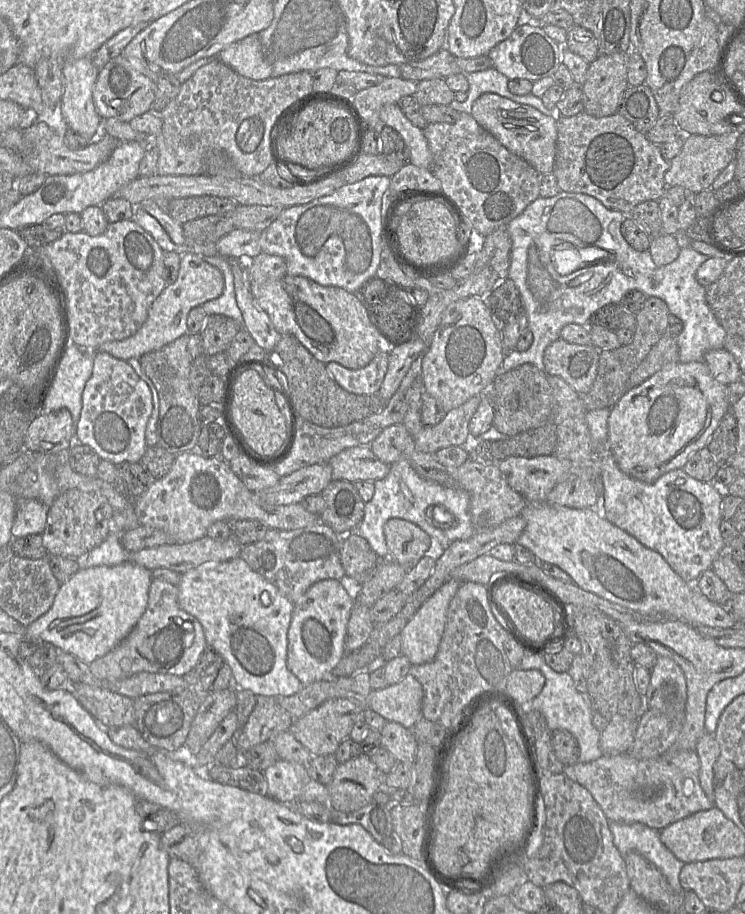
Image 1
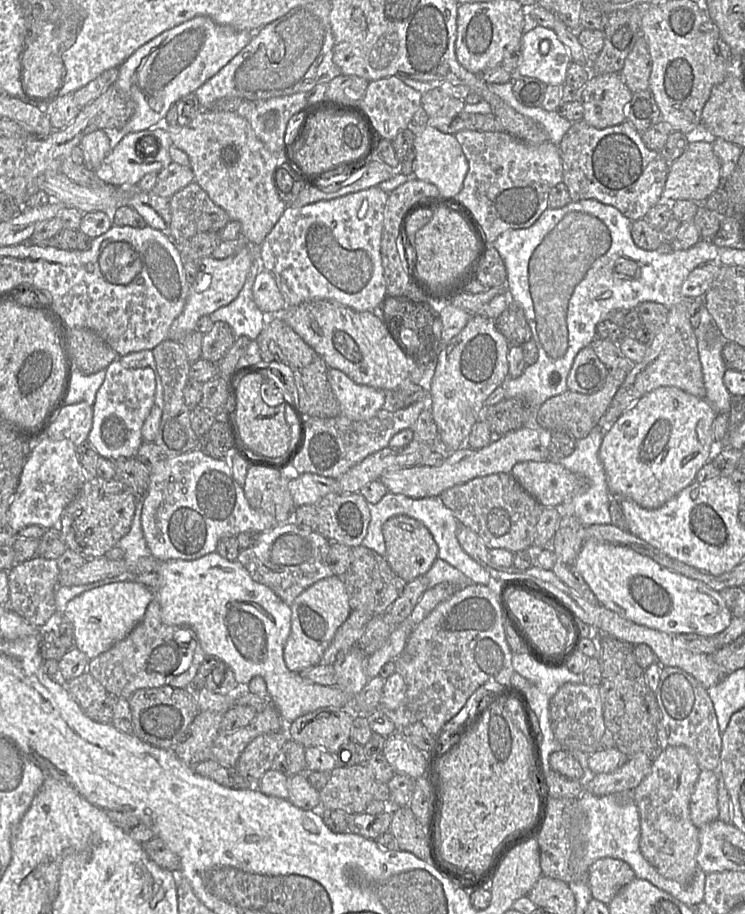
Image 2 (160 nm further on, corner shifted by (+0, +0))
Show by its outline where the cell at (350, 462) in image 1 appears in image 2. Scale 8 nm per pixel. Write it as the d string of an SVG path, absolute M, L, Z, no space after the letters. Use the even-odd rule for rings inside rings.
M523 426L520 429L502 435L498 441L491 442L484 448L474 450L469 447L463 447L450 452L441 465L417 465L388 471L379 480L391 493L403 494L413 499L440 497L445 490L466 483L474 478L494 473L510 473L513 466L518 462L551 461L549 452L551 433L550 430L540 426Z

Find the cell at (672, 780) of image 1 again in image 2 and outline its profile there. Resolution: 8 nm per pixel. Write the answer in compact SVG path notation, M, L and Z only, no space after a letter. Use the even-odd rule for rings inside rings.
M701 770L689 802L689 813L693 824L701 826L718 819L717 773Z

